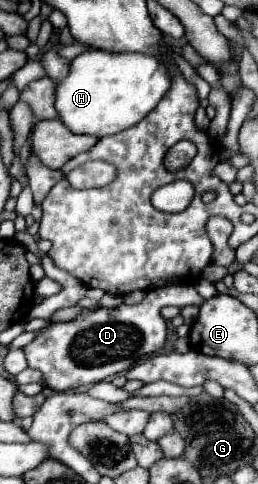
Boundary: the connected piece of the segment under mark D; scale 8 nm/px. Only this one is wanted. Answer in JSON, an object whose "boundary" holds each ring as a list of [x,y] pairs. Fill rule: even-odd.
{"boundary":[[[164,286],[150,290],[140,304],[128,306],[120,304],[118,308],[90,308],[80,312],[70,322],[50,324],[24,348],[28,368],[42,372],[42,380],[52,390],[72,390],[82,384],[90,386],[102,382],[108,376],[130,370],[138,358],[154,354],[164,346],[166,338],[160,338],[160,308],[164,306],[202,306],[204,298],[194,290],[194,286]]]}

